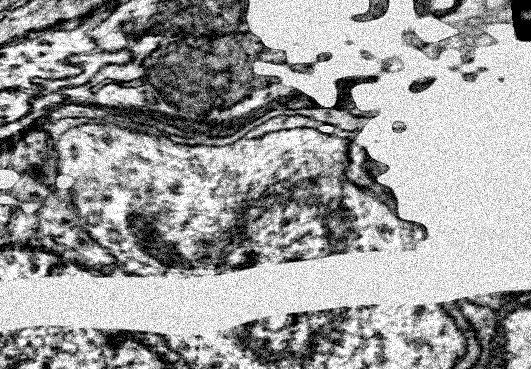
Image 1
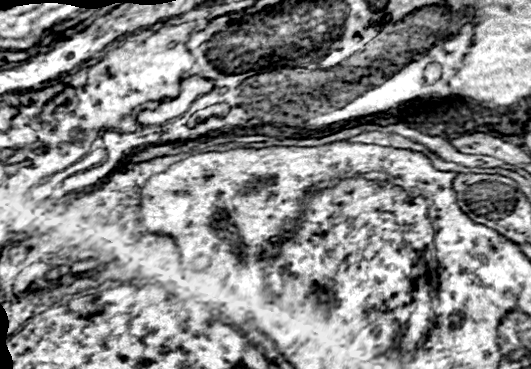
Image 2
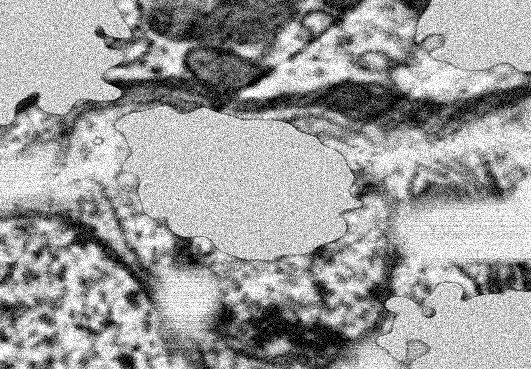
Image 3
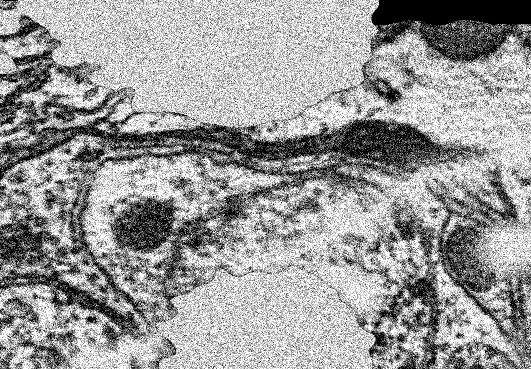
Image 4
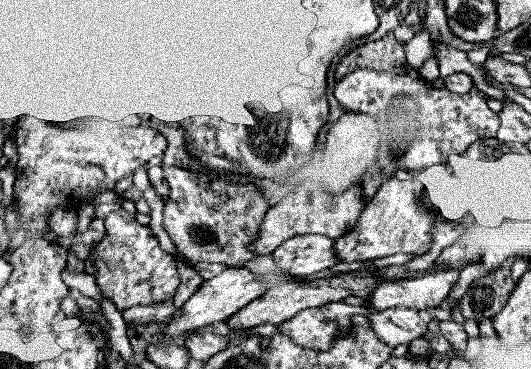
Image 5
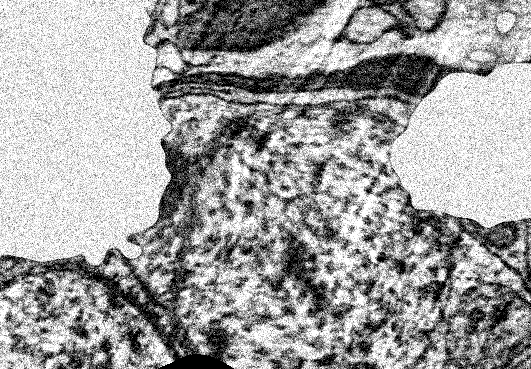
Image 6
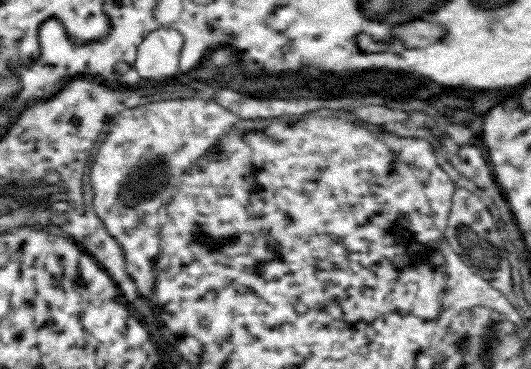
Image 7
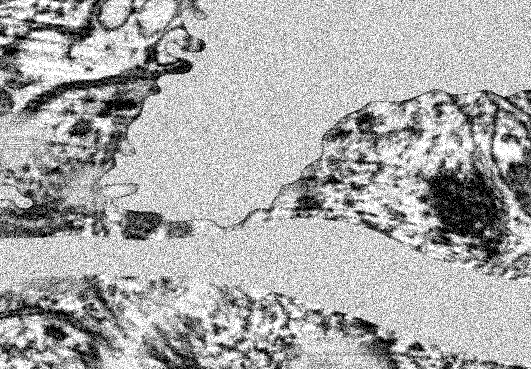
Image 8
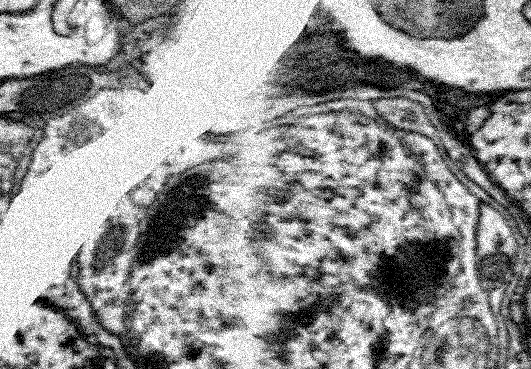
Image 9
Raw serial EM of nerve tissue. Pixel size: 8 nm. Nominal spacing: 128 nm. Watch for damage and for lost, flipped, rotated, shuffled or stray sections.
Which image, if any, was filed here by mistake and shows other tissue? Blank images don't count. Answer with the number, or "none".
5

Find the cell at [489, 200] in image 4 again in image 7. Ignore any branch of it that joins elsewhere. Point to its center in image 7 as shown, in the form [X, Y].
[463, 137]

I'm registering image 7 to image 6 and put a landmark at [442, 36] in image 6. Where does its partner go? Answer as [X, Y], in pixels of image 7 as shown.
[433, 58]

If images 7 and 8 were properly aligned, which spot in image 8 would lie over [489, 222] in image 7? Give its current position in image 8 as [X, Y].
[523, 140]

